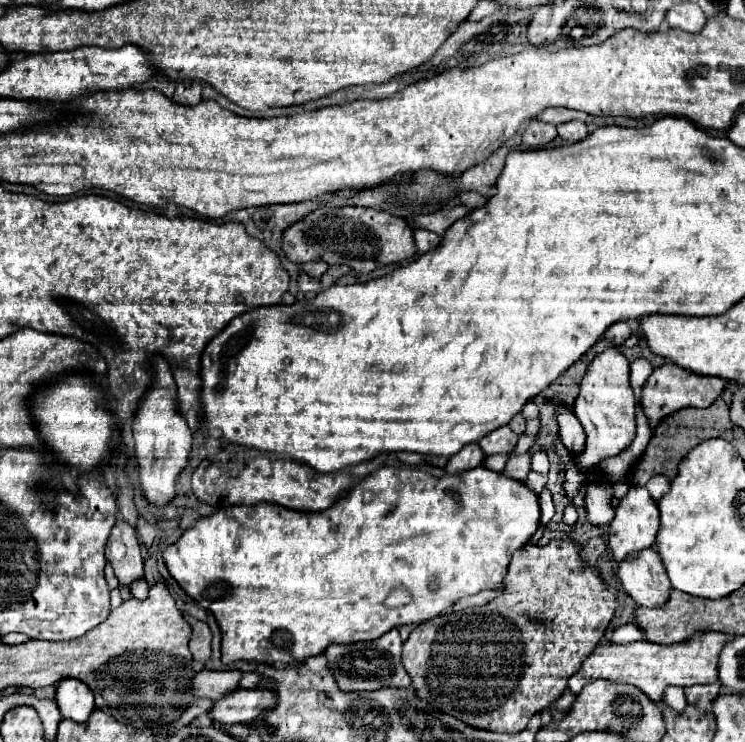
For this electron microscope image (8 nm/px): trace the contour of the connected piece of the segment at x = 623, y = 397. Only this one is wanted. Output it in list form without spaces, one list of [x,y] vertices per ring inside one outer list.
[[[639,331],[634,332],[621,347],[611,347],[595,355],[579,383],[579,395],[575,399],[573,413],[581,421],[587,435],[585,451],[577,457],[577,467],[581,471],[621,453],[635,437],[635,397],[629,385],[629,361],[623,350],[639,345],[641,337]]]

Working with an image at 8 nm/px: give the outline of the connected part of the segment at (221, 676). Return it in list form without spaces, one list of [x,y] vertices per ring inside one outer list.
[[[205,669],[193,677],[193,693],[197,697],[219,701],[227,693],[239,689],[241,677],[243,677],[241,671],[207,671]]]

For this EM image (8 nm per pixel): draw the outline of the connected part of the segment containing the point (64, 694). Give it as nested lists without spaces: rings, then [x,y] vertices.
[[[65,677],[57,683],[55,701],[59,705],[61,715],[77,723],[85,723],[91,711],[95,709],[91,689],[73,677]]]

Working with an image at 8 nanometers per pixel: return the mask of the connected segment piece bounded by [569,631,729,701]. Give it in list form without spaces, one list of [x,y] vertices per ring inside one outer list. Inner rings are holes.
[[[699,631],[687,641],[673,645],[659,645],[649,641],[633,641],[627,645],[597,645],[591,655],[585,659],[583,667],[569,677],[569,689],[577,695],[585,683],[595,679],[613,679],[619,683],[629,683],[639,687],[645,695],[659,701],[667,685],[689,687],[697,683],[715,683],[719,681],[719,653],[723,651],[729,635],[719,631]]]

